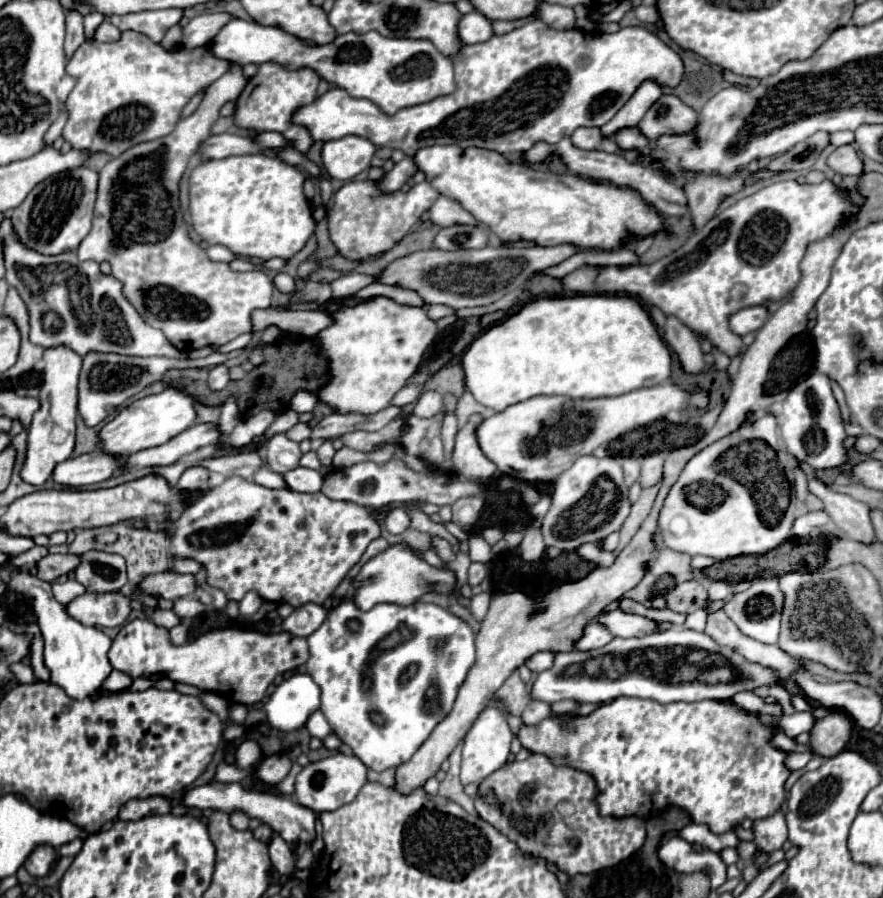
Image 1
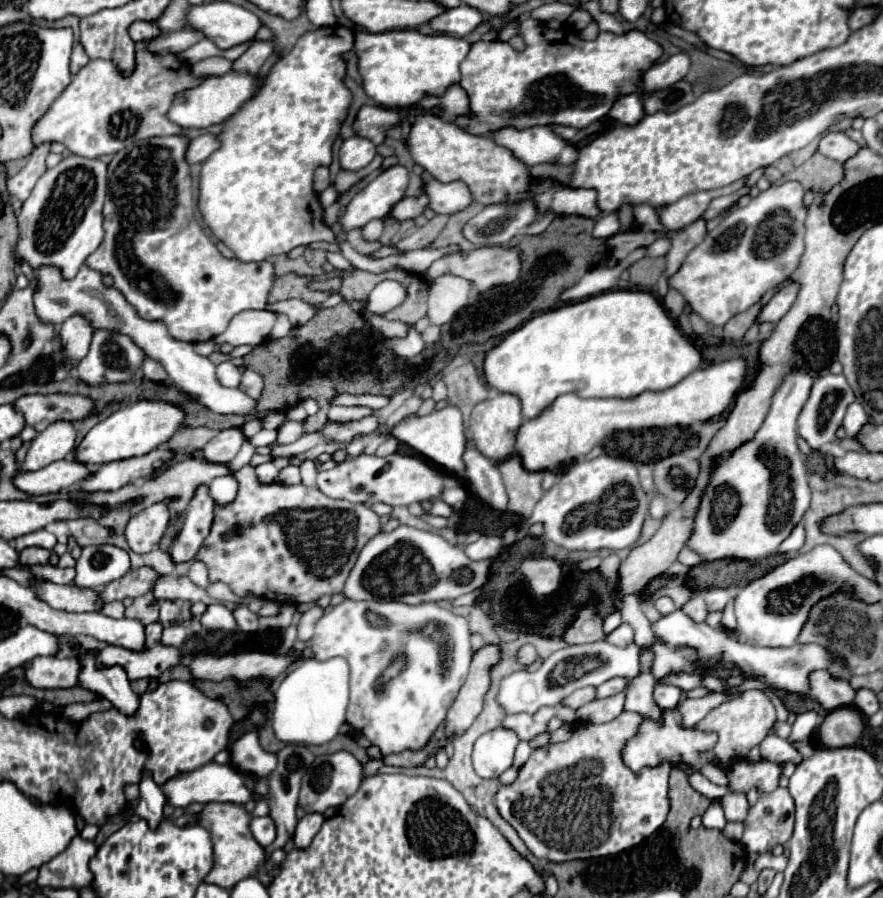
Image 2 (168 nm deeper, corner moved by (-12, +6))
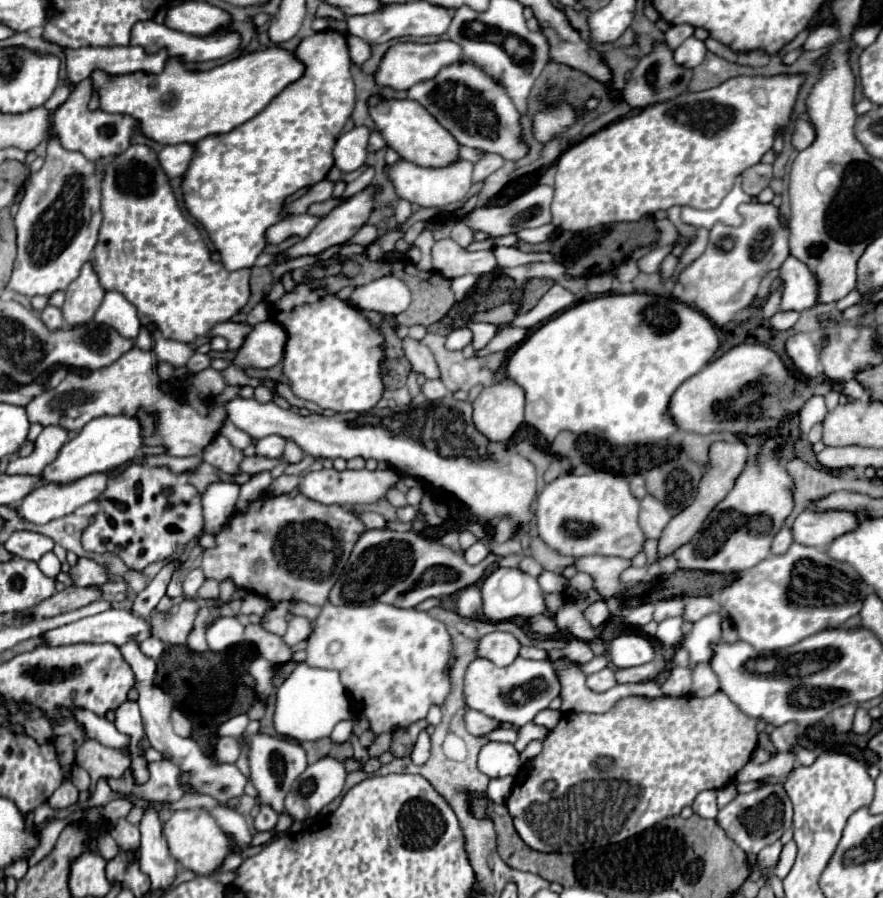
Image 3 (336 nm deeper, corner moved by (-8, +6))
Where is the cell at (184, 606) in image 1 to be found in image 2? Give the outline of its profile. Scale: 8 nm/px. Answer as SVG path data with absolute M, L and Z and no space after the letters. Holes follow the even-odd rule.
M211 604L207 606L207 610L199 616L201 624L205 630L225 630L225 632L233 632L237 628L237 622L231 614L231 610L227 610L223 604Z

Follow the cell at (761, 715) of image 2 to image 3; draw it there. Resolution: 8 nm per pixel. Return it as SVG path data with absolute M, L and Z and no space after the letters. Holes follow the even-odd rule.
M721 690L707 696L707 698L697 698L697 696L679 696L679 698L673 698L673 696L659 696L659 698L627 696L627 698L617 700L615 706L605 714L565 712L561 716L559 724L543 740L541 754L537 754L533 760L529 760L521 768L521 772L517 774L513 792L507 798L505 806L509 808L511 816L513 816L515 830L519 832L523 842L527 846L531 846L533 850L539 850L539 852L579 852L579 850L589 850L589 848L597 848L597 846L607 846L607 844L623 842L629 836L635 836L635 834L651 828L653 824L657 824L663 818L677 816L685 806L693 804L693 798L699 792L703 792L703 790L719 790L719 788L731 784L735 780L735 774L739 772L739 768L743 768L749 762L755 746L757 746L757 720L745 716L729 700L729 696L725 696L725 692L721 692Z

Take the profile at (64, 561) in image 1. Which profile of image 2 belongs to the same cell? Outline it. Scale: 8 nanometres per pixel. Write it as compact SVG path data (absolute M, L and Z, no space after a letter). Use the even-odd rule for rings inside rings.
M25 548L19 552L21 562L23 564L51 564L51 556L53 550L45 550L45 548Z

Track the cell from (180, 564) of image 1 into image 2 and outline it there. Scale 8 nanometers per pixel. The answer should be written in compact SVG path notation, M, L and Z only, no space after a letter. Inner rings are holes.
M195 560L187 572L187 576L197 584L197 586L207 586L209 584L209 578L207 578L207 568L205 564L201 564L199 560Z

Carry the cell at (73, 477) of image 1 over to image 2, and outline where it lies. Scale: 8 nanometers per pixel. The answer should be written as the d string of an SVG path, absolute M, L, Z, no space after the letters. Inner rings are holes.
M57 460L37 472L21 472L13 478L15 486L27 494L39 496L49 492L61 492L89 476L89 464L77 464L77 460Z

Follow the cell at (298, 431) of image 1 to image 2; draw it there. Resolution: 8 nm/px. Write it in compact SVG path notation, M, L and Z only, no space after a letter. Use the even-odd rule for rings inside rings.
M289 420L285 422L281 428L279 428L279 444L291 444L295 440L299 440L303 436L303 422L295 422L295 420Z

